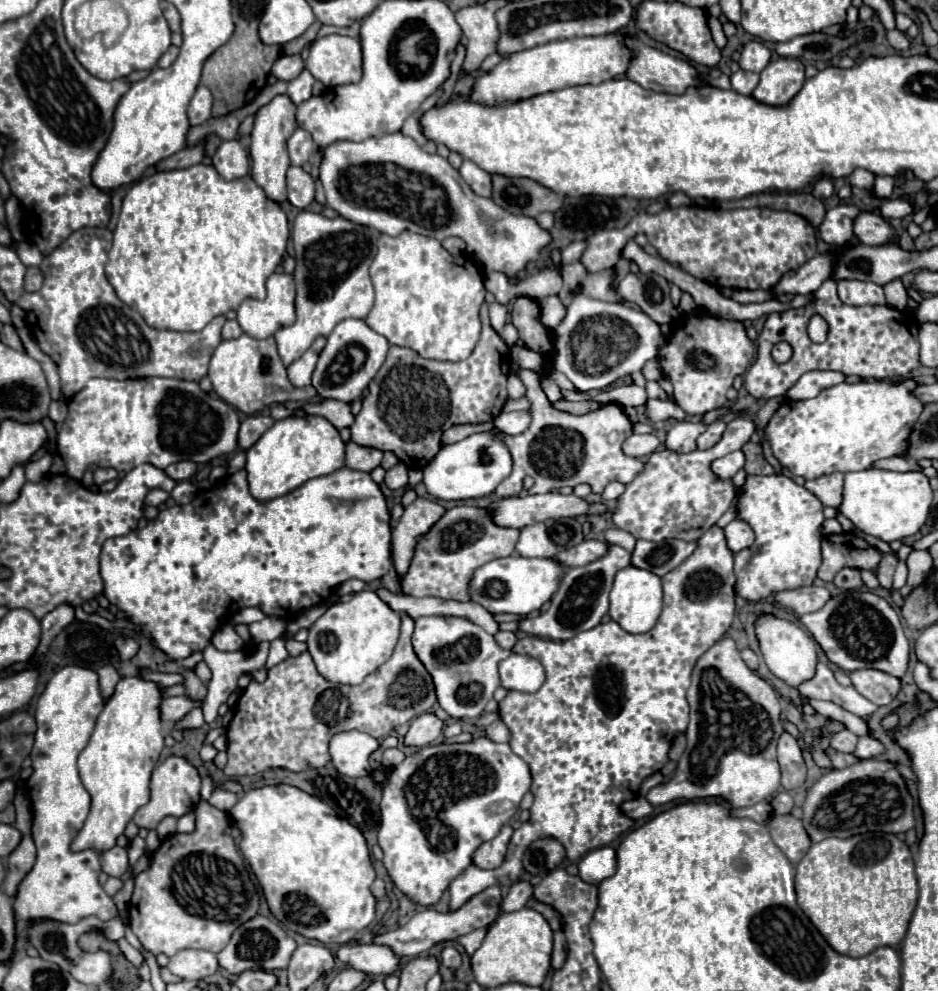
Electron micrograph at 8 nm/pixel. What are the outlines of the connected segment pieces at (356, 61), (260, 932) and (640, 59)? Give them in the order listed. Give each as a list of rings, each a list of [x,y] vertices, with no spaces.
[[[340,34],[316,38],[310,44],[306,68],[324,86],[358,82],[362,78],[360,40]]]
[[[254,916],[246,924],[238,926],[232,934],[228,946],[218,952],[218,964],[228,970],[230,974],[240,974],[244,970],[276,970],[286,968],[290,962],[292,952],[296,950],[294,938],[290,938],[278,924],[264,916]]]
[[[624,36],[622,40],[630,50],[630,64],[626,78],[640,84],[646,90],[682,94],[686,86],[702,84],[696,78],[696,70],[682,58],[664,54],[656,48],[642,44],[638,38]]]

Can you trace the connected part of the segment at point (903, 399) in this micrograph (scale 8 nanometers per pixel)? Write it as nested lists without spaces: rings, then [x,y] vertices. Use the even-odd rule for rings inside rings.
[[[864,380],[858,384],[836,384],[824,388],[816,398],[810,400],[786,400],[768,420],[764,432],[768,436],[772,454],[778,458],[782,466],[786,466],[792,474],[804,476],[806,480],[832,474],[832,472],[852,472],[872,468],[872,462],[890,456],[902,456],[906,452],[906,438],[922,412],[922,402],[912,396],[912,390],[918,384],[914,380],[904,380],[900,384]]]

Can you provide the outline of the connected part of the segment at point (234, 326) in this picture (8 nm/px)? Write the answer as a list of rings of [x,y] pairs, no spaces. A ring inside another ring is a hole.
[[[226,320],[224,328],[222,328],[222,338],[224,340],[230,340],[230,338],[238,338],[242,334],[242,328],[236,320]]]

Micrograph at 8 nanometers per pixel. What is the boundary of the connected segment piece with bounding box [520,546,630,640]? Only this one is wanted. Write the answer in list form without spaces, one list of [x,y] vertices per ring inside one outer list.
[[[608,546],[610,552],[606,556],[578,568],[568,568],[566,574],[560,580],[558,592],[552,596],[548,610],[544,610],[538,616],[530,616],[520,622],[520,630],[532,636],[540,638],[552,638],[552,640],[568,640],[576,636],[578,632],[590,630],[600,624],[602,616],[608,612],[608,594],[614,582],[614,576],[620,568],[626,568],[630,564],[630,554],[620,546]]]

